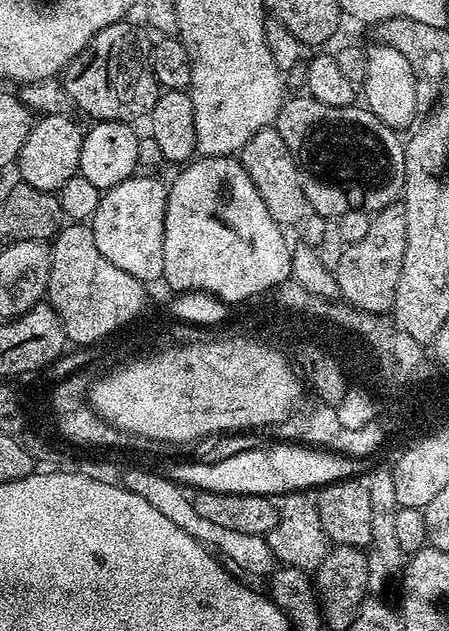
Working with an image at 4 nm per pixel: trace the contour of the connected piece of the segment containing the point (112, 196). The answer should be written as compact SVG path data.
M136 175L106 190L100 196L95 216L89 222L97 251L101 251L113 267L121 267L125 275L133 275L133 279L144 283L158 282L163 275L168 186L151 177L154 176Z

